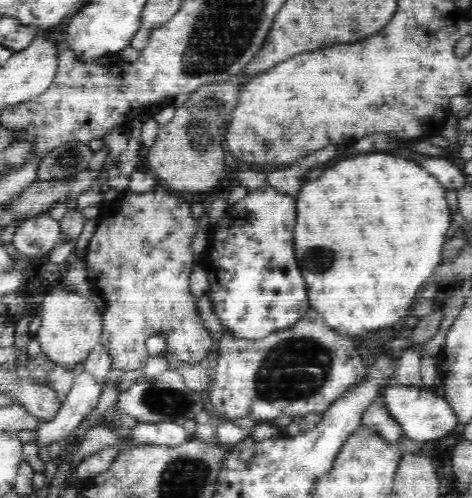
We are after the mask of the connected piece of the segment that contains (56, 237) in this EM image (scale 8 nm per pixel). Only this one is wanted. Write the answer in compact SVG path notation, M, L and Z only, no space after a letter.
M46 212L20 222L14 234L14 247L26 256L34 256L38 262L62 240L60 224Z

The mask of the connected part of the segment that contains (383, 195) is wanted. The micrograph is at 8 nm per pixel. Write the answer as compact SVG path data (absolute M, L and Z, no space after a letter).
M372 152L372 154L356 154L352 158L336 162L332 168L324 170L318 180L304 184L300 194L296 197L298 222L296 222L294 245L296 245L296 257L300 263L300 269L305 276L311 308L336 332L350 337L366 335L369 332L374 333L379 328L393 326L400 319L406 318L410 314L412 302L414 302L418 290L422 288L422 284L442 264L442 248L446 247L444 244L447 244L448 230L452 226L452 212L448 208L446 188L442 184L438 184L438 180L432 174L428 174L424 168L420 168L414 162L408 162L404 158L396 158L396 156L390 156L384 152Z

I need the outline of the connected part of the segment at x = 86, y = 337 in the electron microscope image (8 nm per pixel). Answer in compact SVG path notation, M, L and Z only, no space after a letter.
M59 288L46 295L35 313L41 320L41 326L35 334L36 339L41 346L42 355L50 362L72 370L76 364L86 361L90 351L100 345L102 313L98 313L91 298Z

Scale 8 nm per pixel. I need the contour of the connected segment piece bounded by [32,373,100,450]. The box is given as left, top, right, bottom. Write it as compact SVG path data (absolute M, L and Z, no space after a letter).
M82 373L75 377L64 400L60 402L58 412L50 420L42 421L34 430L34 442L38 449L46 448L54 441L68 432L72 432L88 414L99 403L100 391L98 391L99 381L88 374Z

